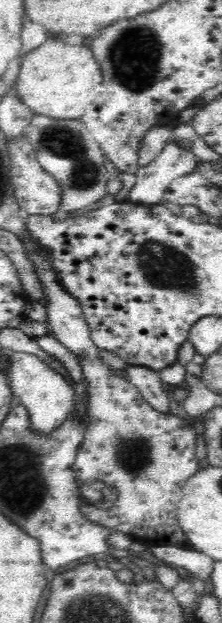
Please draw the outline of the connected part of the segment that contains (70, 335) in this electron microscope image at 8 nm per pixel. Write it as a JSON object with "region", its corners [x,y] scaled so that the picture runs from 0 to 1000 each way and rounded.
{"region":[[[122,379],[108,398],[216,483],[203,496],[230,538],[356,571],[369,612],[392,613],[392,689],[324,746],[324,767],[365,769],[365,775],[455,770],[532,788],[532,799],[495,817],[441,820],[428,812],[378,809],[365,823],[401,836],[568,856],[667,878],[851,880],[847,865],[802,841],[797,823],[833,774],[901,754],[869,684],[806,668],[689,657],[550,596],[509,596],[473,586],[450,573],[450,557],[410,544],[360,486],[270,456],[216,408],[140,379]]]}

